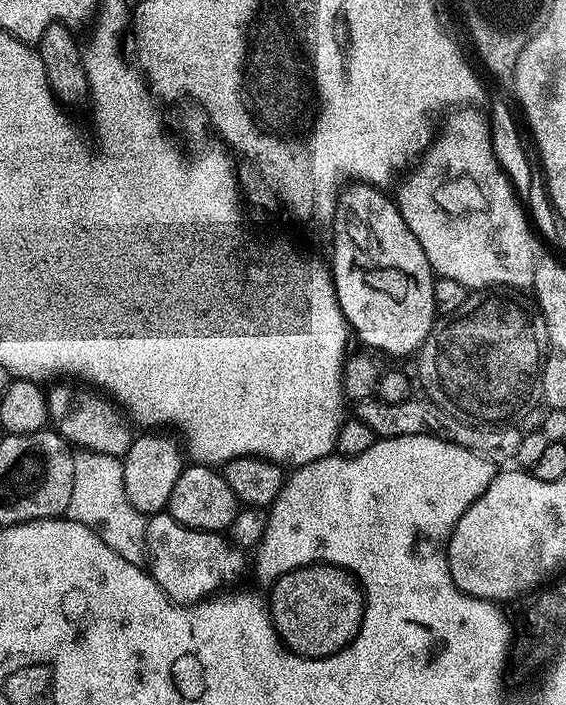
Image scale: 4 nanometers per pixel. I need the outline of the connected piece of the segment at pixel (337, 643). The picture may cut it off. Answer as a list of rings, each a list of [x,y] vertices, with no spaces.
[[[314,563],[296,568],[275,577],[271,581],[272,593],[267,593],[266,608],[270,613],[270,624],[276,627],[280,635],[279,643],[289,652],[303,656],[306,660],[321,660],[338,654],[349,644],[354,643],[360,627],[364,625],[366,597],[360,581],[349,569],[339,568],[337,564]]]

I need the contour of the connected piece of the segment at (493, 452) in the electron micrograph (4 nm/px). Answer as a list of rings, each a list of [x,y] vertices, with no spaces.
[[[373,398],[359,401],[355,408],[355,415],[362,422],[366,422],[370,430],[374,430],[377,438],[389,440],[399,436],[440,436],[452,444],[462,446],[471,452],[477,452],[480,456],[487,458],[493,466],[507,465],[504,464],[507,460],[515,461],[518,445],[522,443],[524,437],[524,432],[521,429],[512,428],[516,426],[511,423],[485,426],[454,418],[454,414],[442,410],[433,400],[427,398],[413,398],[406,402],[386,402]]]

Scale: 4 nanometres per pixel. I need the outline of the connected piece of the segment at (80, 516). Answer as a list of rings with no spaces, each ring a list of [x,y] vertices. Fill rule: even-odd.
[[[89,450],[77,451],[74,455],[74,491],[70,493],[67,519],[78,522],[98,534],[110,550],[122,554],[126,562],[143,565],[148,558],[146,550],[146,526],[148,521],[128,501],[124,485],[124,466],[117,457]]]

